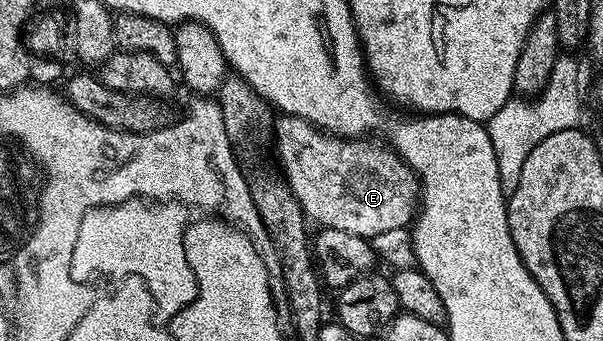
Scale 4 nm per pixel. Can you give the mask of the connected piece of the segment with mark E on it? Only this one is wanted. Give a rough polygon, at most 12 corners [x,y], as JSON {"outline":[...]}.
{"outline":[[275,119],[305,219],[371,240],[415,219],[416,173],[379,141]]}

